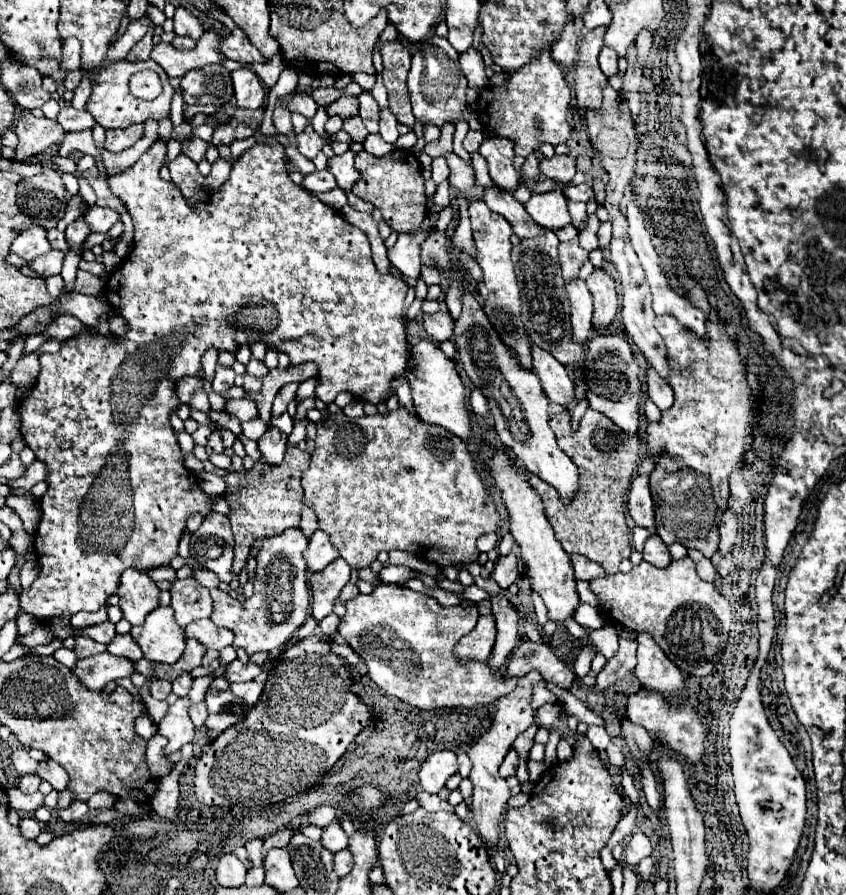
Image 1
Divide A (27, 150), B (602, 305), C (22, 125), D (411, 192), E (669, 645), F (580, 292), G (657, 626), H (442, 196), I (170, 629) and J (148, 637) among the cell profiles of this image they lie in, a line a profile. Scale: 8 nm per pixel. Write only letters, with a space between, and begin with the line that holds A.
A C
B
D
E G
F
H
I J

